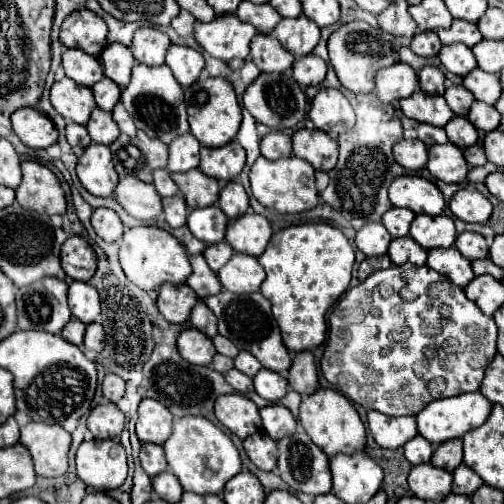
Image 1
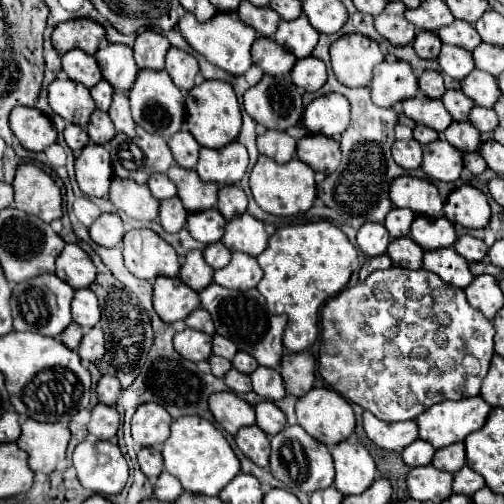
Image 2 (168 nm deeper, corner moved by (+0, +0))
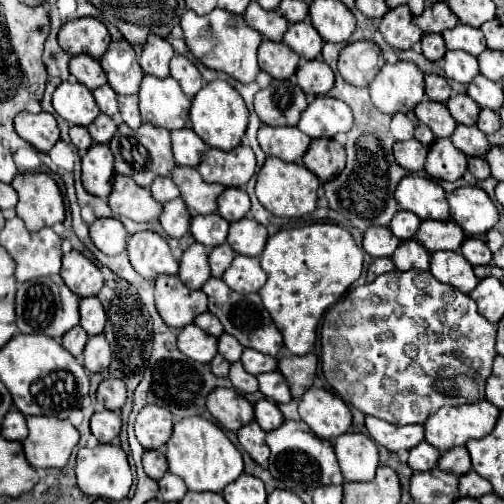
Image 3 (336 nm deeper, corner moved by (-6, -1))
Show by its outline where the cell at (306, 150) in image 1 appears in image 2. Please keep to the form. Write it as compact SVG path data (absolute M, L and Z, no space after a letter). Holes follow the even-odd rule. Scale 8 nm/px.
M309 133L297 141L297 157L301 157L301 161L307 163L311 169L329 175L337 169L341 161L341 151L335 139Z

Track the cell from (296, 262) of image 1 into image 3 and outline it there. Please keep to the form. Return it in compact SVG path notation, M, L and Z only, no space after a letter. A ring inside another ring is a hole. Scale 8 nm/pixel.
M319 222L303 228L279 230L267 240L261 254L261 268L267 272L267 284L259 290L259 296L291 354L305 356L313 348L321 316L361 276L361 266L363 250L355 244L353 236L337 224Z

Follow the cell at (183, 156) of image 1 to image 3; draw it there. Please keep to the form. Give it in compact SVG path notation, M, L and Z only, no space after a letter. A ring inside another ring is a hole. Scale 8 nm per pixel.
M181 128L171 130L171 148L179 166L197 166L205 152L205 142L191 128Z

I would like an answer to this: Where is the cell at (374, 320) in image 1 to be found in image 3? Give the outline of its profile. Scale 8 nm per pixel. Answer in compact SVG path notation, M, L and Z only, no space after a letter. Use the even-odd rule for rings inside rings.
M393 270L371 284L349 290L345 298L325 312L321 324L321 368L331 388L363 414L391 424L423 424L441 406L467 404L463 398L463 376L475 378L479 398L483 398L483 388L491 376L493 358L497 356L495 336L497 326L479 316L477 304L467 294L435 280L431 272ZM439 380L453 380L455 396L435 386Z

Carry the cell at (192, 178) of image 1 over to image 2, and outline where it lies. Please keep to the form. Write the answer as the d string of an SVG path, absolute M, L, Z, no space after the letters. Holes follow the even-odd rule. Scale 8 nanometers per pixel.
M173 165L167 175L177 185L177 195L189 213L215 207L219 193L217 183L205 183L193 169L183 169L179 165Z

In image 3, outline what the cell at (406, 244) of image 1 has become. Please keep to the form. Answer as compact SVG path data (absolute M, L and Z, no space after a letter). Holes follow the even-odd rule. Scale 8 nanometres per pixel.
M415 238L403 240L393 254L393 264L397 270L429 270L429 252Z

